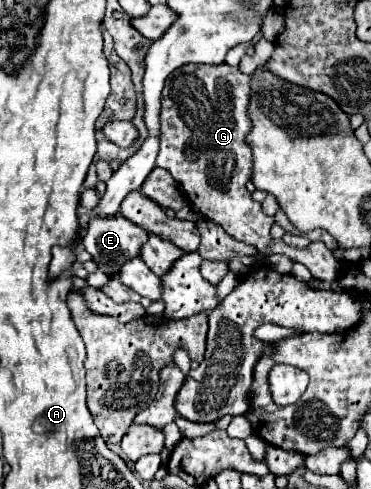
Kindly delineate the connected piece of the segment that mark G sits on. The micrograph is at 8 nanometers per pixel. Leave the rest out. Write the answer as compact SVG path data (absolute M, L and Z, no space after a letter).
M191 64L191 66L177 68L177 72L173 72L165 80L165 88L161 94L161 104L163 104L161 132L163 134L161 134L161 150L157 156L157 166L171 172L171 176L183 188L189 206L197 214L221 224L225 228L225 232L231 234L235 240L251 244L257 250L267 252L267 254L271 254L271 252L285 254L291 260L305 264L315 278L321 278L325 282L333 282L339 278L341 268L339 268L339 262L329 252L329 248L323 242L313 242L313 244L309 244L307 252L301 252L297 248L287 246L283 240L273 242L269 236L269 230L275 224L275 220L261 210L261 204L255 202L251 198L251 192L245 188L245 184L251 180L251 168L253 168L253 152L245 140L247 132L251 130L251 120L249 120L249 112L247 112L249 96L251 96L251 76L243 74L239 70L239 66Z

